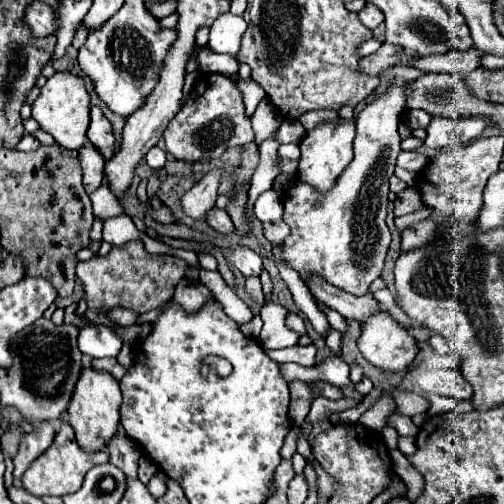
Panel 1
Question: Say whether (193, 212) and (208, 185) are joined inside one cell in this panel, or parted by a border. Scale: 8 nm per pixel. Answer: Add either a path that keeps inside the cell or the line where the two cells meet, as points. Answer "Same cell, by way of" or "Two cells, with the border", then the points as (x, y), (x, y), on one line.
Same cell, by way of (202, 203)

